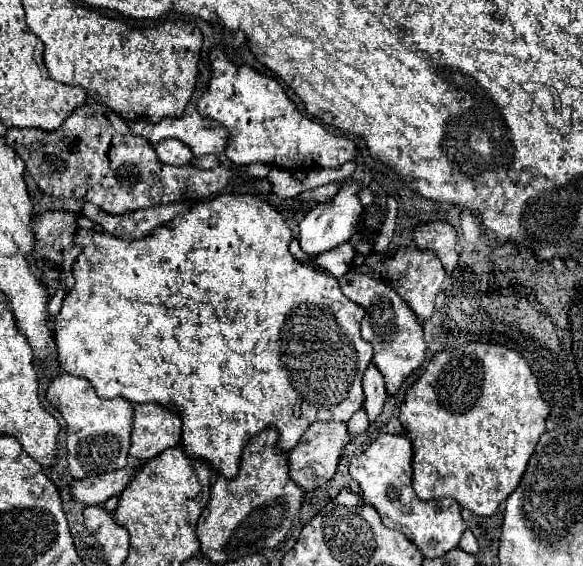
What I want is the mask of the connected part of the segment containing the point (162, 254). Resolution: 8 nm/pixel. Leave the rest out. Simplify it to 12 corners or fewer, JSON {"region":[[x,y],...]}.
{"region":[[221,194],[85,249],[53,329],[235,477],[349,421],[363,307]]}

